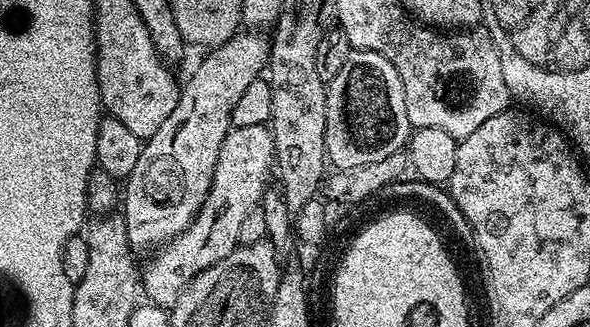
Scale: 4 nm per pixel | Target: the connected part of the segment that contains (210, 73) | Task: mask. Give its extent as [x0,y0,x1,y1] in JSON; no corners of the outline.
[124,31,270,254]

